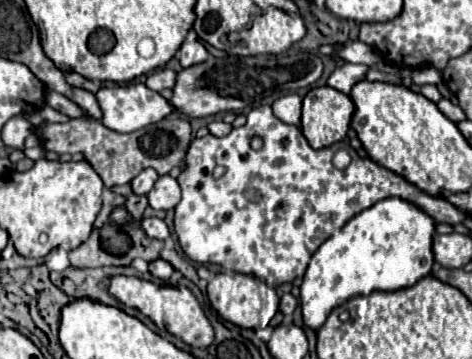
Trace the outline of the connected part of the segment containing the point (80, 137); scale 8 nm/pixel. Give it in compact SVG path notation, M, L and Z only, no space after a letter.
M171 114L147 128L141 128L131 134L119 134L105 128L99 120L69 120L65 124L49 124L41 128L41 138L45 150L53 150L59 154L83 152L85 160L95 168L107 188L131 182L141 170L155 168L161 176L169 174L173 168L181 164L185 152L191 142L191 124L187 118Z

